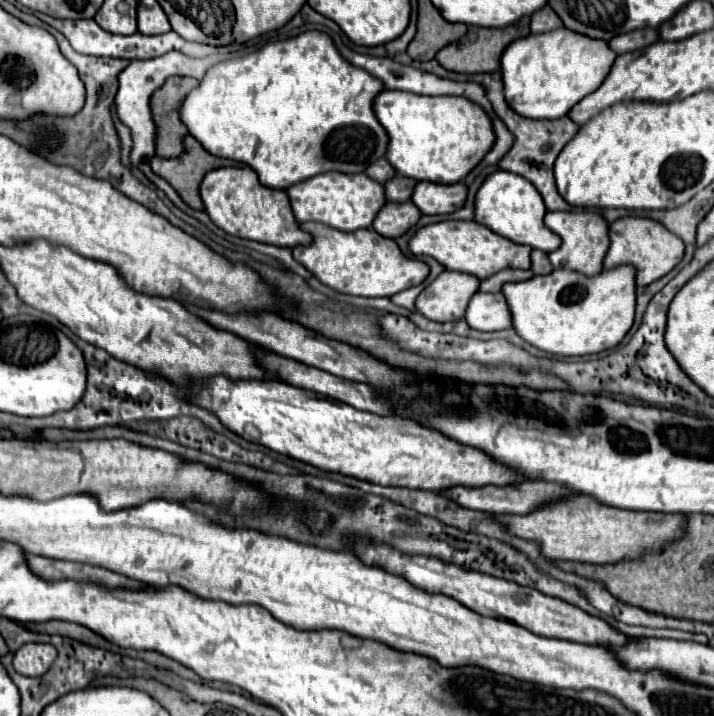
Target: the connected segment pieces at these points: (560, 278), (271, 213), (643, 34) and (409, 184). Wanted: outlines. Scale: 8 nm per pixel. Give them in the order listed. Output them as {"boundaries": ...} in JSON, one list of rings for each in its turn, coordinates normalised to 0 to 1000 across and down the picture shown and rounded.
{"boundaries":[[[[866,370],[832,387],[776,376],[770,384],[709,395],[703,409],[714,426],[720,459],[734,476],[776,496],[829,496],[863,485],[888,454],[891,376],[888,370]]],[[[311,233],[294,239],[283,253],[280,272],[297,309],[322,328],[389,345],[415,345],[437,339],[437,328],[423,323],[417,309],[412,311],[403,270],[370,261],[361,253],[359,239],[350,233]]],[[[894,41],[888,46],[874,46],[860,52],[860,57],[854,57],[854,66],[863,71],[863,77],[880,74],[880,71],[891,71],[891,68],[902,68],[913,60],[919,60],[924,54],[922,41]]],[[[555,244],[555,247],[552,247],[552,253],[543,253],[543,256],[538,258],[543,281],[574,281],[574,275],[577,275],[577,270],[580,270],[580,261],[583,261],[583,256],[585,256],[583,250]]]]}

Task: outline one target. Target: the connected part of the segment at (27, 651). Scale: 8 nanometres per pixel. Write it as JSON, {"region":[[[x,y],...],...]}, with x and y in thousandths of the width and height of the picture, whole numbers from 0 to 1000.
{"region":[[[36,898],[20,912],[20,934],[36,946],[59,946],[73,923],[78,920],[78,906],[70,898]]]}

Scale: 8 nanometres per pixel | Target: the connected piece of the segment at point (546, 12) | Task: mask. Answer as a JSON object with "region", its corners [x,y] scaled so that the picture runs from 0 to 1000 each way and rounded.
{"region":[[[770,7],[759,10],[756,15],[751,15],[745,21],[745,29],[742,29],[745,46],[765,46],[765,43],[773,43],[782,38],[787,38],[787,29],[782,27],[782,21],[776,18],[776,13]]]}

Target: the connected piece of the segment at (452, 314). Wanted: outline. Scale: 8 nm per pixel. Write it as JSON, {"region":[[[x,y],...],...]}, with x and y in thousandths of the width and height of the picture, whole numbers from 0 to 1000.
{"region":[[[622,378],[583,418],[583,434],[605,448],[644,448],[661,412],[669,406],[672,390],[655,381]]]}

